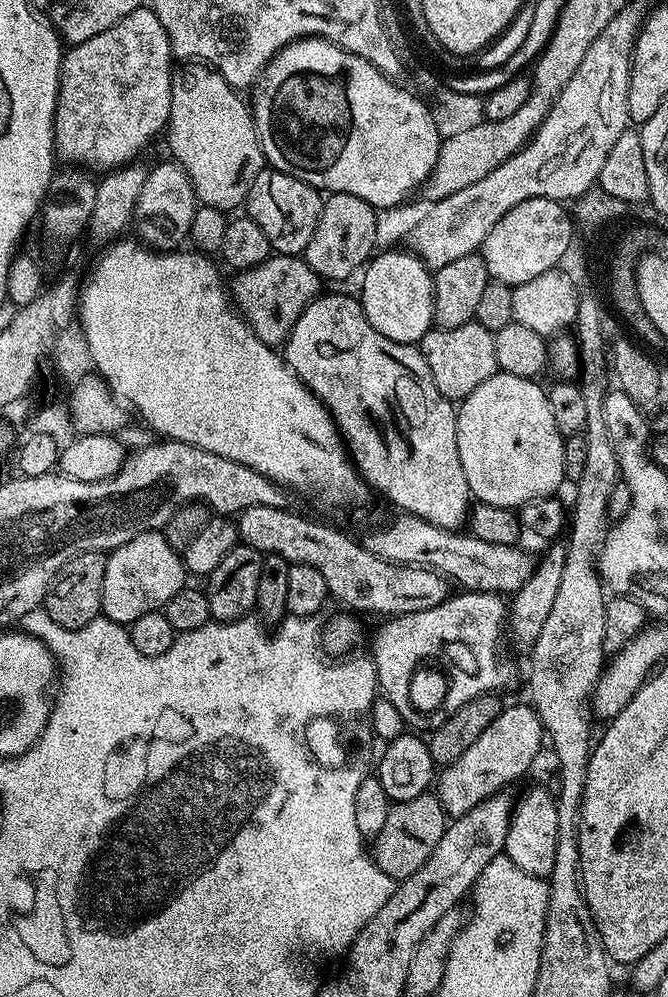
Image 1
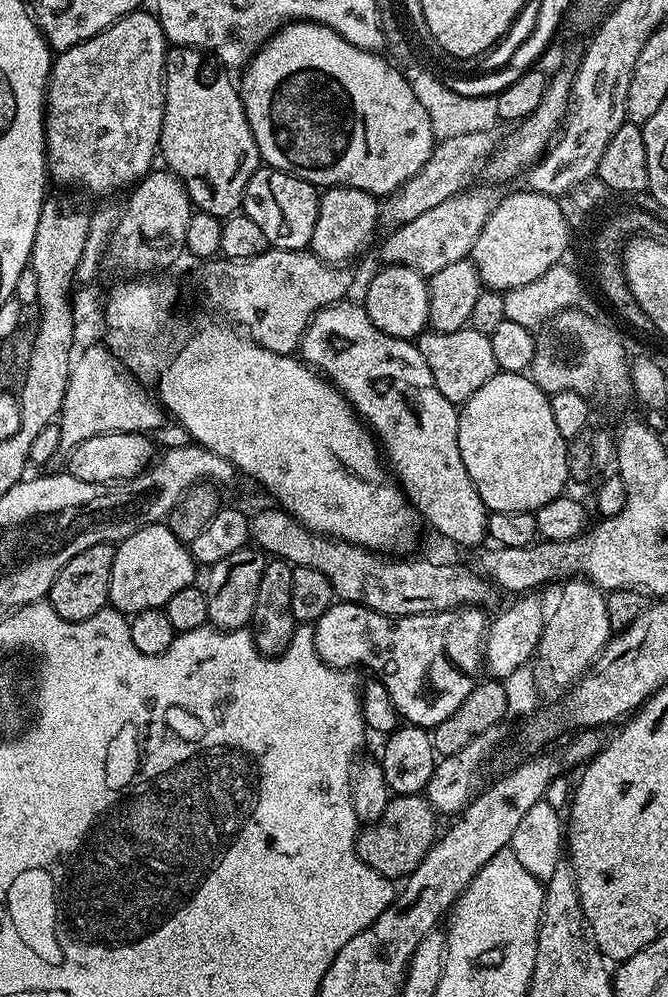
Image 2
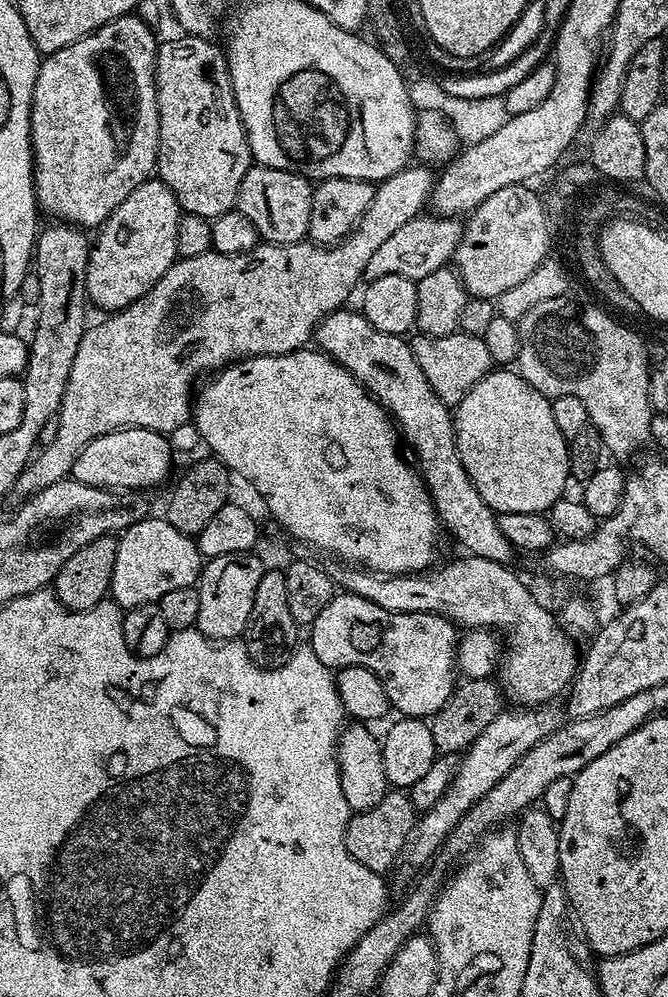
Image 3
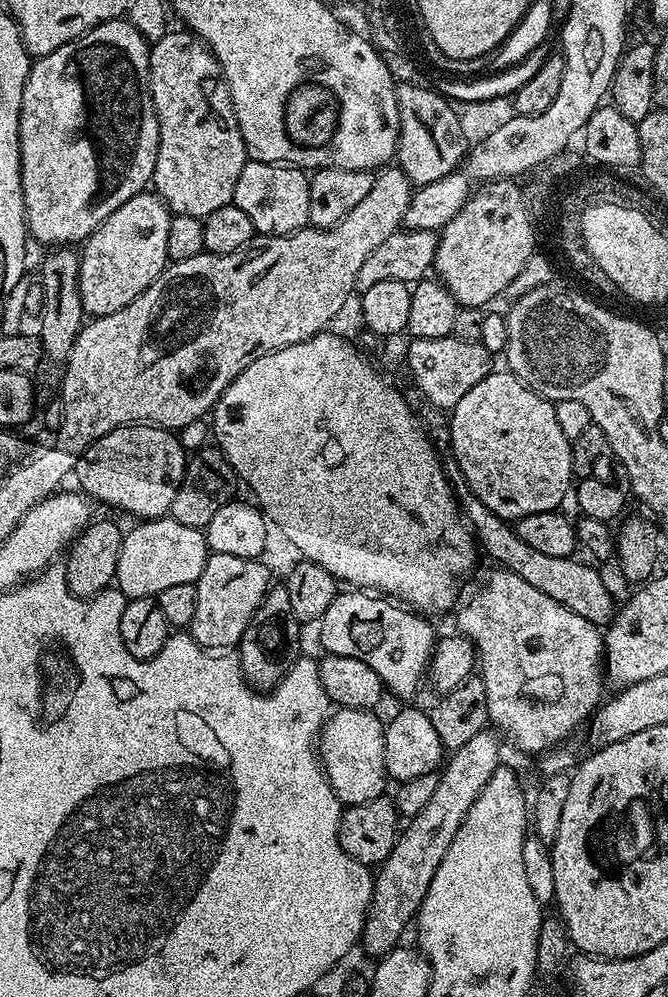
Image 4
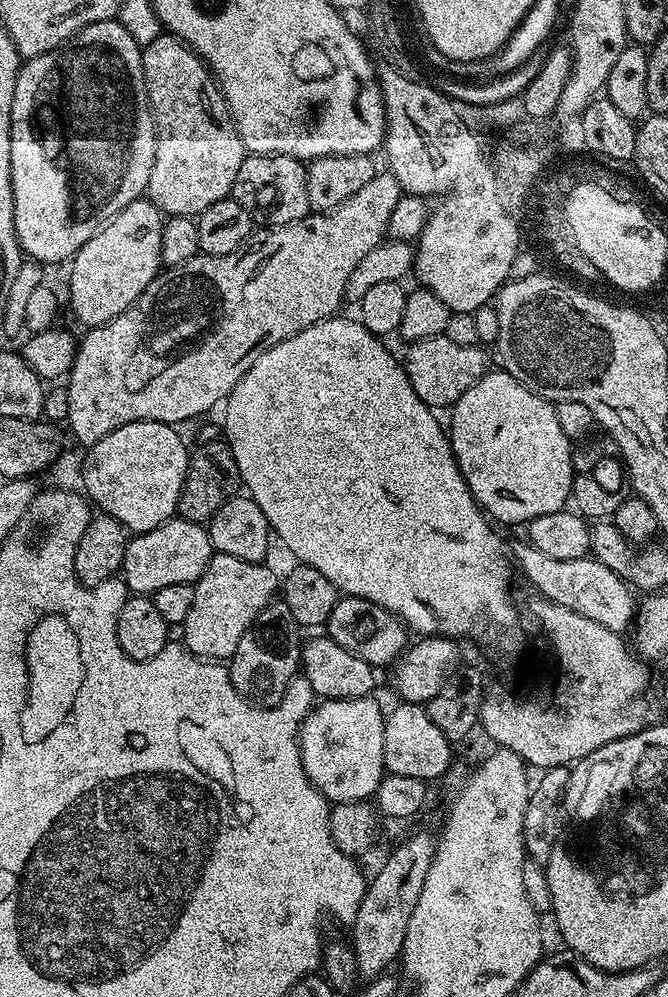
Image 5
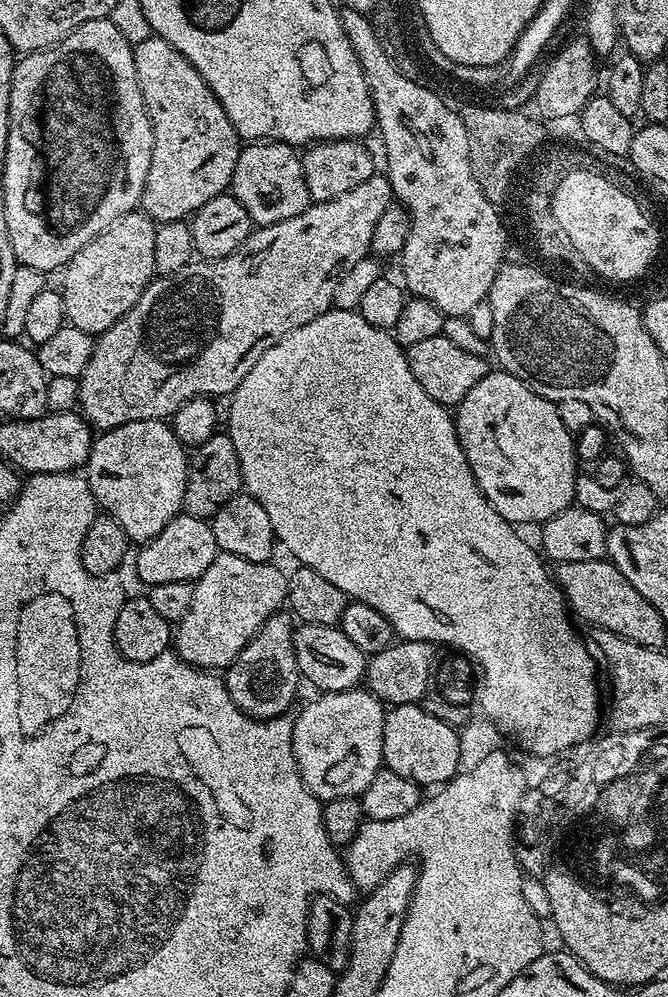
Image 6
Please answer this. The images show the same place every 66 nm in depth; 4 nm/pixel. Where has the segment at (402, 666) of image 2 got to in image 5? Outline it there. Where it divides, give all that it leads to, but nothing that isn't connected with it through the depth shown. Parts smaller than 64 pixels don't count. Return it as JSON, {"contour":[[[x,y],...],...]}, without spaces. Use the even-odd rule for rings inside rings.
{"contour":[[[341,595],[337,599],[326,625],[326,634],[334,642],[338,642],[342,650],[350,650],[350,654],[373,666],[391,665],[400,659],[400,655],[410,644],[410,633],[398,617],[382,606],[357,596]]]}

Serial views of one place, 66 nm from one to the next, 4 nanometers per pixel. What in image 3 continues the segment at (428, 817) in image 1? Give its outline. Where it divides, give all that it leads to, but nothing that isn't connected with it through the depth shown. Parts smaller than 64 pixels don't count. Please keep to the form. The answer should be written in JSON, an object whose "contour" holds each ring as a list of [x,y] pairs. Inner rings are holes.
{"contour":[[[389,790],[382,802],[378,802],[378,806],[370,806],[364,812],[349,815],[346,826],[346,850],[350,850],[350,858],[362,862],[366,870],[388,874],[395,866],[396,859],[399,861],[403,857],[417,819],[418,813],[412,805],[411,795],[400,790]]]}

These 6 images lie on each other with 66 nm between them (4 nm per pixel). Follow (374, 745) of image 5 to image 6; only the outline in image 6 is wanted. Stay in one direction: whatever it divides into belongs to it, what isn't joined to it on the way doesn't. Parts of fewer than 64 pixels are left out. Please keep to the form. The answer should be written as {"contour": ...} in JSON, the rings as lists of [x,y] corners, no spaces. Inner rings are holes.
{"contour":[[[360,686],[346,690],[345,692],[320,692],[317,697],[317,700],[310,701],[292,720],[292,749],[294,750],[294,758],[296,759],[296,765],[300,771],[302,782],[322,802],[327,802],[334,798],[350,798],[351,796],[359,798],[366,790],[366,786],[370,786],[370,781],[374,779],[374,774],[378,774],[378,770],[384,762],[382,734],[384,733],[384,717],[386,715],[385,705],[373,692],[369,692]]]}

